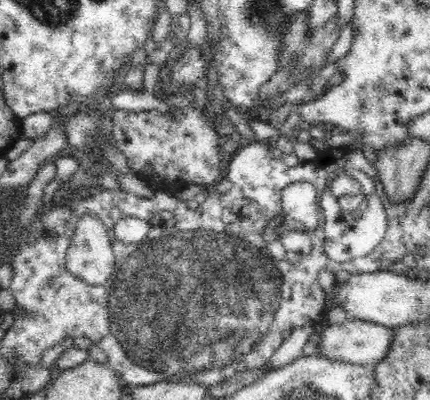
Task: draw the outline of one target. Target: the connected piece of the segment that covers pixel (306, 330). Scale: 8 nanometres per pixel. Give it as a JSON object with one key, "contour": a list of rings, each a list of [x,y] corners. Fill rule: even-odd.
{"contour":[[[313,325],[296,327],[292,330],[288,338],[283,340],[280,348],[272,354],[271,360],[267,363],[268,370],[278,370],[287,364],[292,364],[299,356],[305,344],[316,336]]]}

